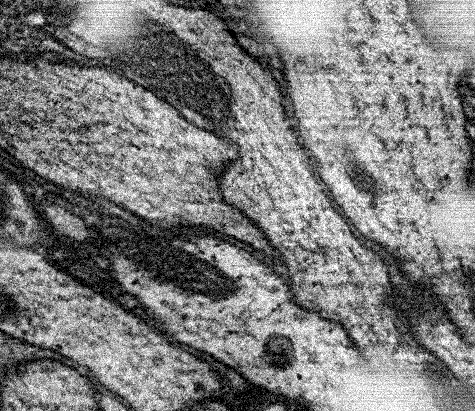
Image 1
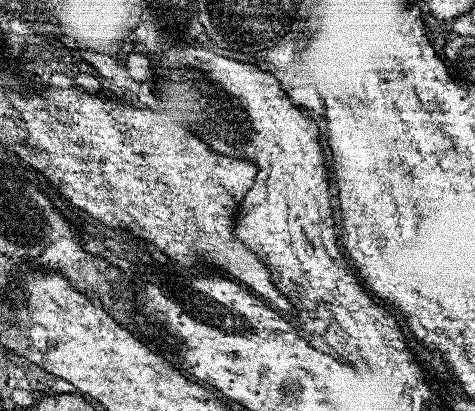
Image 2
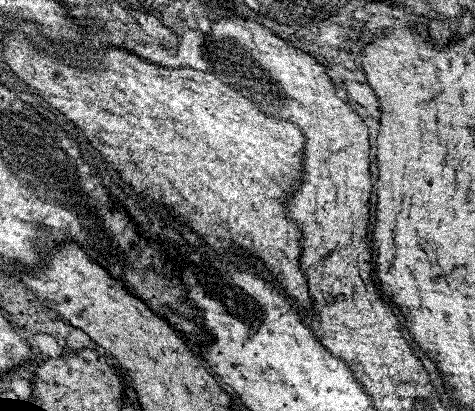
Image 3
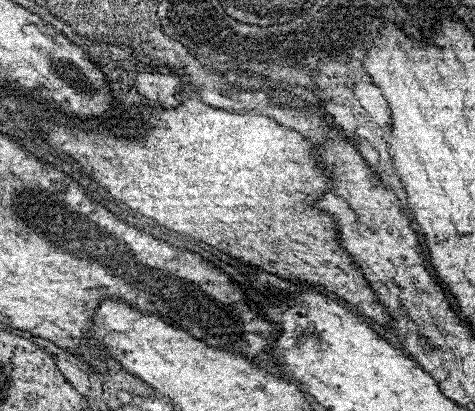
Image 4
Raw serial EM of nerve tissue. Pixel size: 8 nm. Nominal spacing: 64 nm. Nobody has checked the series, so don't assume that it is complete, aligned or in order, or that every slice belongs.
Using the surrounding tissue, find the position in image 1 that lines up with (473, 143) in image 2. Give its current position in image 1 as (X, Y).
(448, 104)

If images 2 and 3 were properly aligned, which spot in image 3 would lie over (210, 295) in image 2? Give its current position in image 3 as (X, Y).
(226, 271)

